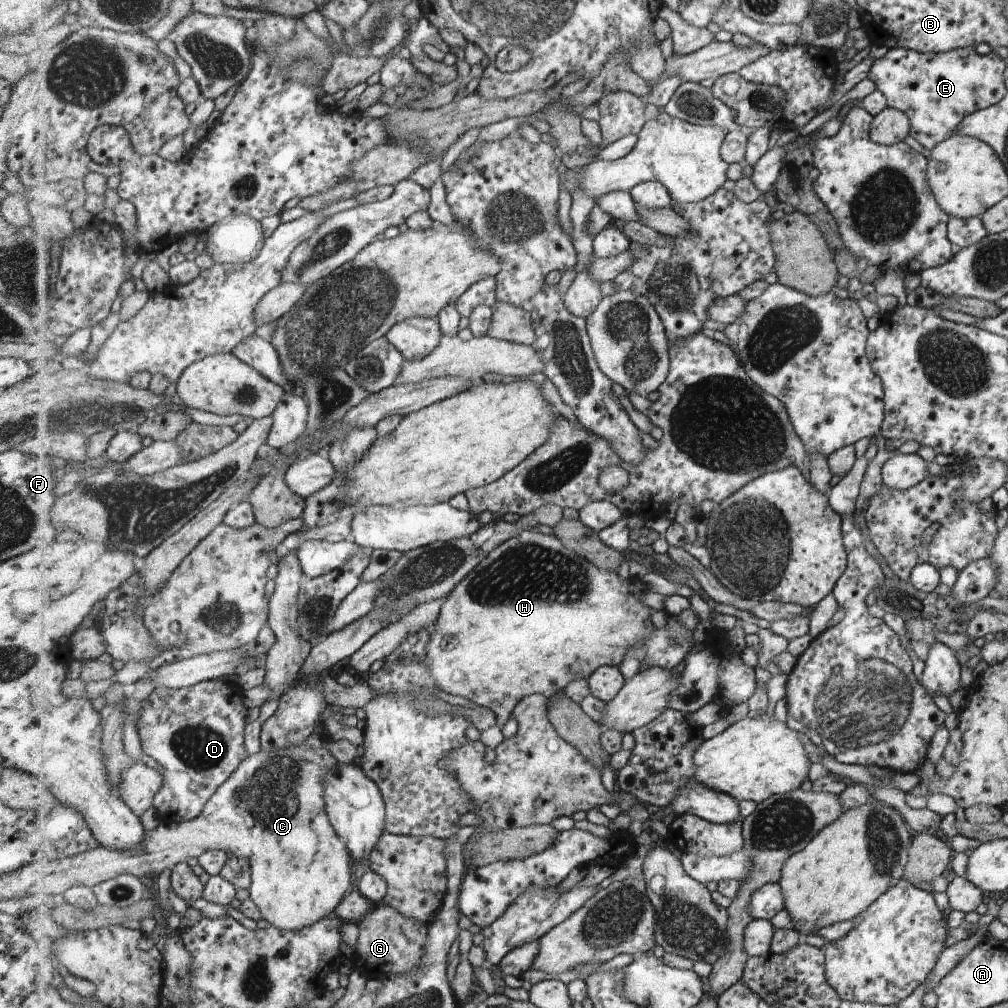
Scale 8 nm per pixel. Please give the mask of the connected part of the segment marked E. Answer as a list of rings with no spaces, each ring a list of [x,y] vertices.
[[[890,48],[880,59],[875,60],[868,78],[873,81],[876,88],[881,91],[881,94],[883,94],[889,108],[903,112],[903,114],[907,116],[907,120],[909,120],[908,135],[911,136],[911,138],[915,138],[915,140],[917,140],[923,148],[927,148],[927,150],[929,150],[930,148],[935,147],[937,143],[940,143],[941,140],[947,138],[947,136],[955,133],[957,126],[961,124],[966,115],[971,114],[971,112],[987,108],[988,106],[991,106],[1004,98],[1006,95],[1004,67],[1005,65],[1003,64],[1003,60],[1001,60],[1001,58],[999,58],[996,54],[993,54],[992,51],[988,52],[986,55],[979,56],[979,54],[975,54],[975,50],[973,48],[955,48],[955,50],[949,50],[949,52],[937,54],[920,53],[904,48]]]

